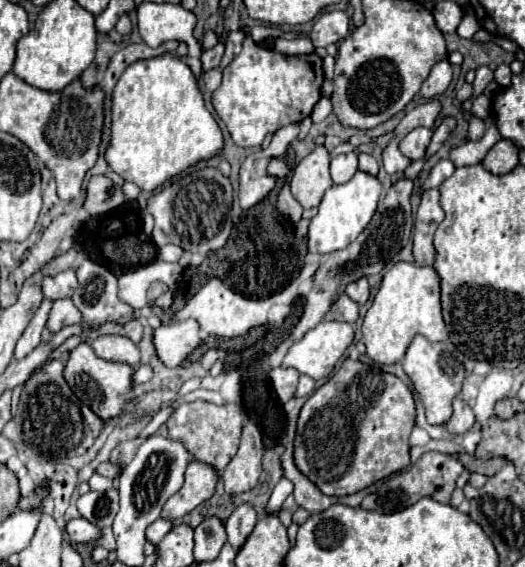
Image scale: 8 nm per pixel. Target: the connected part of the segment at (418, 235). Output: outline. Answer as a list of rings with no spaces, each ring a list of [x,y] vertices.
[[[431,189],[421,197],[421,205],[415,215],[413,227],[413,257],[417,267],[435,263],[433,235],[443,221],[443,211],[439,205],[439,189]]]

